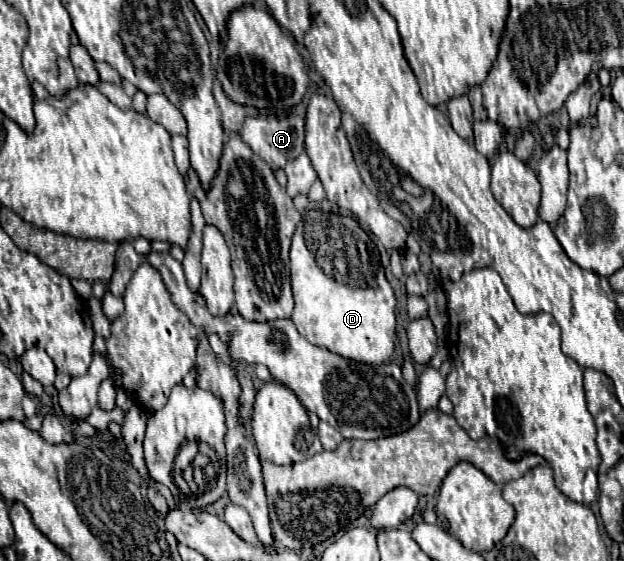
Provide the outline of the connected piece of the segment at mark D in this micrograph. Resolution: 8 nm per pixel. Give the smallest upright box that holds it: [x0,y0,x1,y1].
[289,211,397,365]

